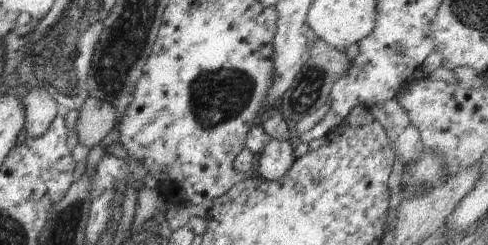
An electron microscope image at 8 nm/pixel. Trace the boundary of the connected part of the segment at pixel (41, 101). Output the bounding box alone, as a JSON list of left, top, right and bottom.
[24,89,60,138]

